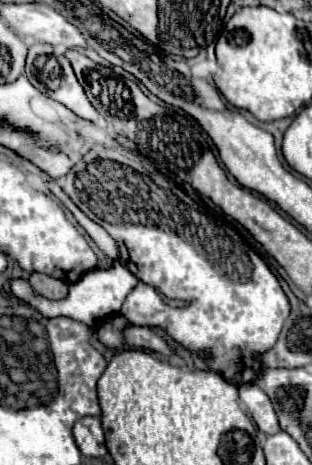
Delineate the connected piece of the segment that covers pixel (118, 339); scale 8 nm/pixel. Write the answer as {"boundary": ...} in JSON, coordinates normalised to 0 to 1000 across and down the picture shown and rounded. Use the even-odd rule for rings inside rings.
{"boundary":[[[359,680],[359,684],[340,684],[321,701],[314,701],[314,731],[327,740],[340,740],[346,748],[391,748],[391,705],[404,701],[404,684],[391,680]]]}

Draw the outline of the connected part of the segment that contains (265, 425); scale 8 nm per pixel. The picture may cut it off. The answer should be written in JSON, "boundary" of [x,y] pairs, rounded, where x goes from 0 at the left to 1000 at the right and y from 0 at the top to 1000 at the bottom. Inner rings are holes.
{"boundary":[[[776,826],[763,830],[763,847],[769,847],[769,860],[788,869],[801,895],[814,899],[814,908],[846,933],[897,929],[891,895],[846,839],[833,839],[821,826]]]}

